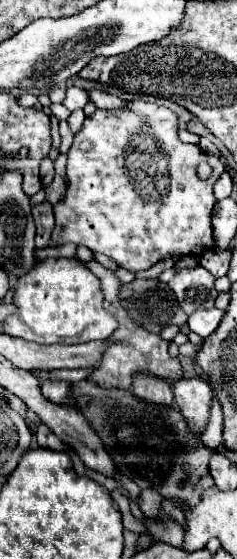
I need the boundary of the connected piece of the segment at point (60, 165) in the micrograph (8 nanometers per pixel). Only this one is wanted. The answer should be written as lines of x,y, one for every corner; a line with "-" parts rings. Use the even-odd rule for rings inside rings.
61,155
55,159
55,179
51,185
45,187
45,195
47,195
47,201
51,205
59,203
65,193
67,193
67,179
65,179
65,163
67,163
67,157

